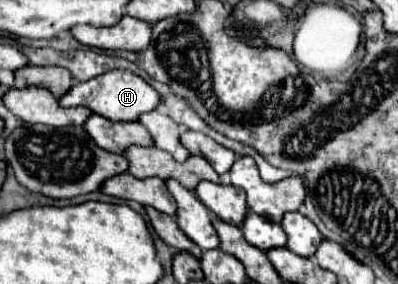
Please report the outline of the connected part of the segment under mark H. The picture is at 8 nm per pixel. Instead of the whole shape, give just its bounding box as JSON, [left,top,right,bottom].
[59,70,161,122]

